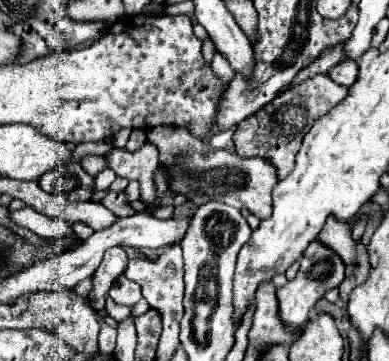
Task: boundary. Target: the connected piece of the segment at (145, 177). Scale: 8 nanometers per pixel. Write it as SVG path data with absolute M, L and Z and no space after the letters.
M144 144L136 152L128 150L110 150L106 154L106 164L116 172L116 176L122 176L126 180L138 180L140 182L140 200L146 204L156 202L156 190L154 190L154 172L158 168L158 150L152 144Z

